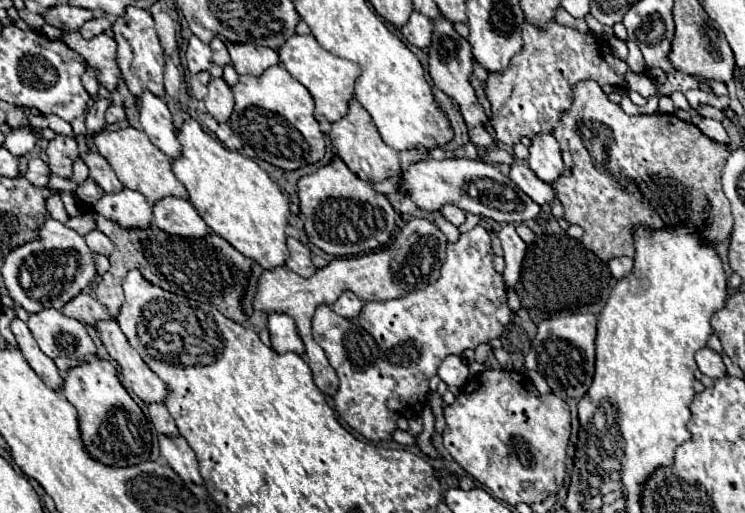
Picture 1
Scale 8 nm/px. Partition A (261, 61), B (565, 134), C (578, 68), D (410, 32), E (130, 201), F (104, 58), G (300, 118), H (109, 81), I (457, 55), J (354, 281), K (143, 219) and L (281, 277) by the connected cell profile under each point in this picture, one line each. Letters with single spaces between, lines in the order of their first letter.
A
B
C
D
E K
F H
G
I
J L

